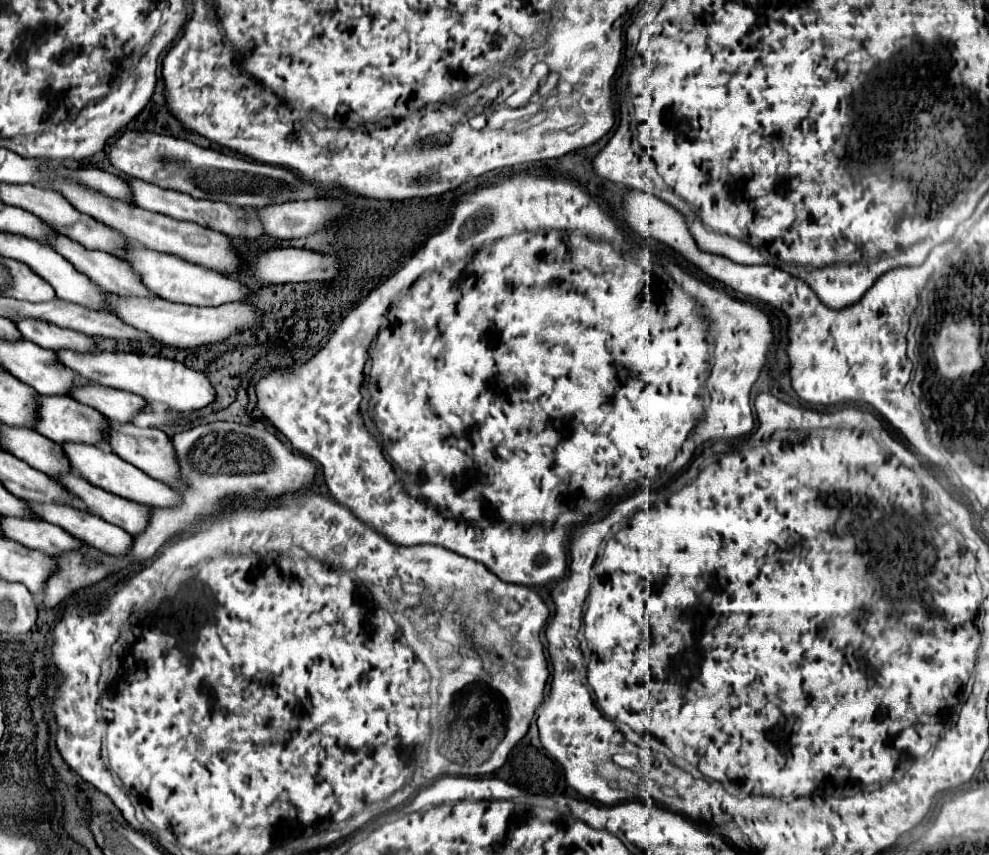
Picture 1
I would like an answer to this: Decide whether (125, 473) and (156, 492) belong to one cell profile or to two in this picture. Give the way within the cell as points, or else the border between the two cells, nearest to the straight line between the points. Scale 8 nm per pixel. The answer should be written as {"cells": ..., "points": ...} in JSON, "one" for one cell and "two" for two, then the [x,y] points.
{"cells":"one","points":[[139,486]]}

